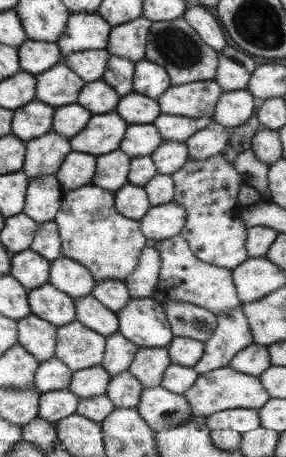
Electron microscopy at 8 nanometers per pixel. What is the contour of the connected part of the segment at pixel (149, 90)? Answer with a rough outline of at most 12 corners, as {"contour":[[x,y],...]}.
{"contour":[[134,63],[132,90],[156,100],[171,84],[163,67]]}

